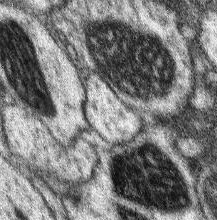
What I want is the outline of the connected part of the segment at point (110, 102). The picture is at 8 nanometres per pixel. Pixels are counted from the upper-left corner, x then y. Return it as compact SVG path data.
M99 74L87 75L85 79L85 90L89 92L87 102L85 102L85 118L91 128L112 147L126 145L140 134L144 127L144 119L133 110L124 100L109 86Z

